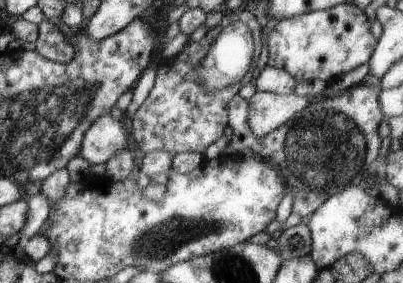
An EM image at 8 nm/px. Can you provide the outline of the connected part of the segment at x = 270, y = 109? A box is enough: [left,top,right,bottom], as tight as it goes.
[247,91,308,136]

